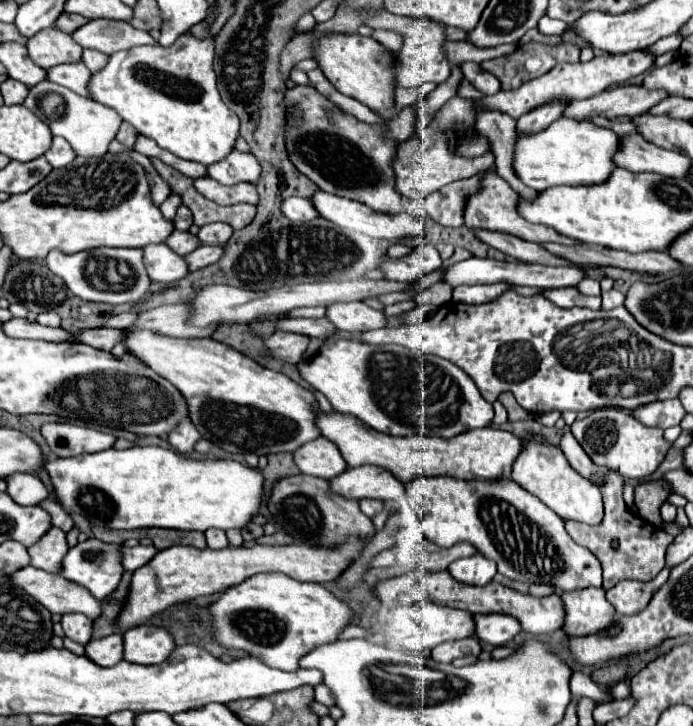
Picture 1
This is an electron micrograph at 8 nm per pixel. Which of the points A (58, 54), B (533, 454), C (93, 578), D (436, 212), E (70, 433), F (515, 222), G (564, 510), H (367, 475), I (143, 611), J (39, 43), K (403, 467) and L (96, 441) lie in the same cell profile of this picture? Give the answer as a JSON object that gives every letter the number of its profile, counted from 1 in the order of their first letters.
{"A":1,"B":2,"C":3,"D":4,"E":5,"F":6,"G":2,"H":7,"I":8,"J":1,"K":9,"L":5}

